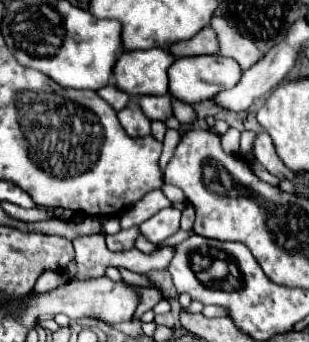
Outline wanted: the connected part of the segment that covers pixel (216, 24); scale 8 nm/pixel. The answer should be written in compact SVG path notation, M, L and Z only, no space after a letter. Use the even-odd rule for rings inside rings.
M214 16L210 26L218 32L218 42L220 42L220 54L222 56L230 56L234 58L242 70L248 70L252 68L264 54L258 50L258 46L242 36L234 26L230 26L224 18L220 16Z

